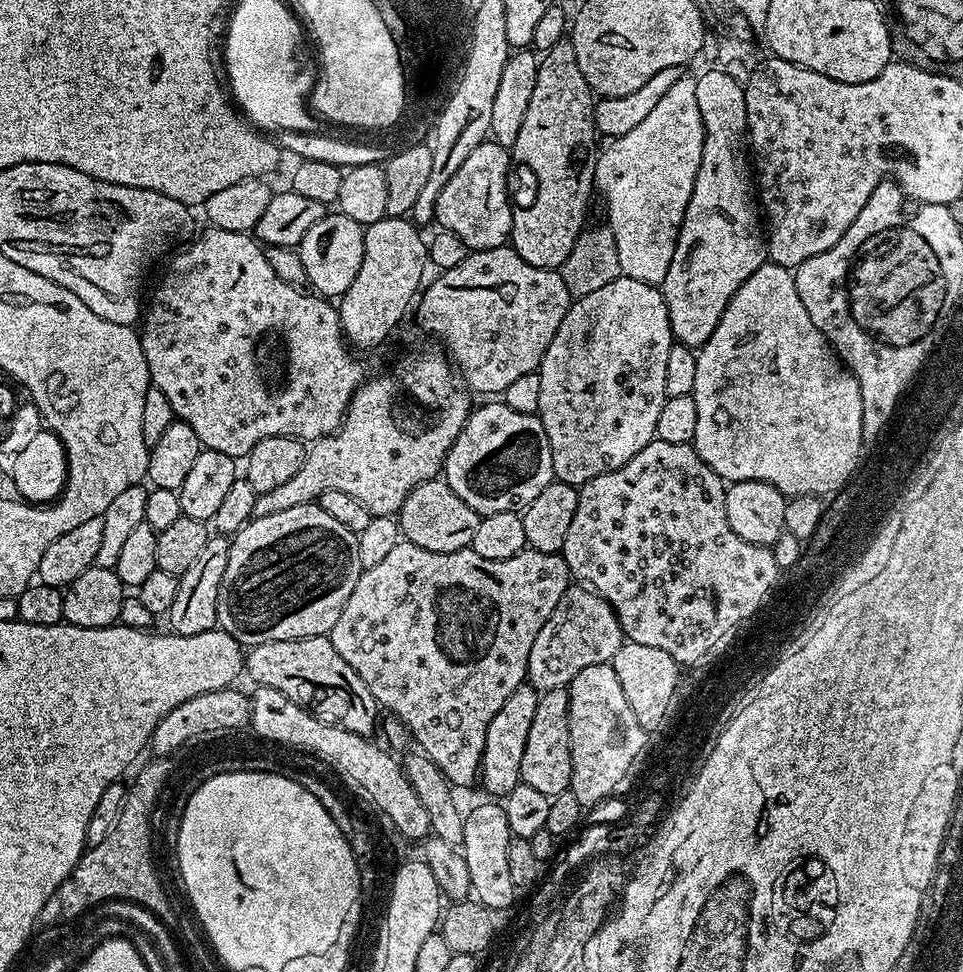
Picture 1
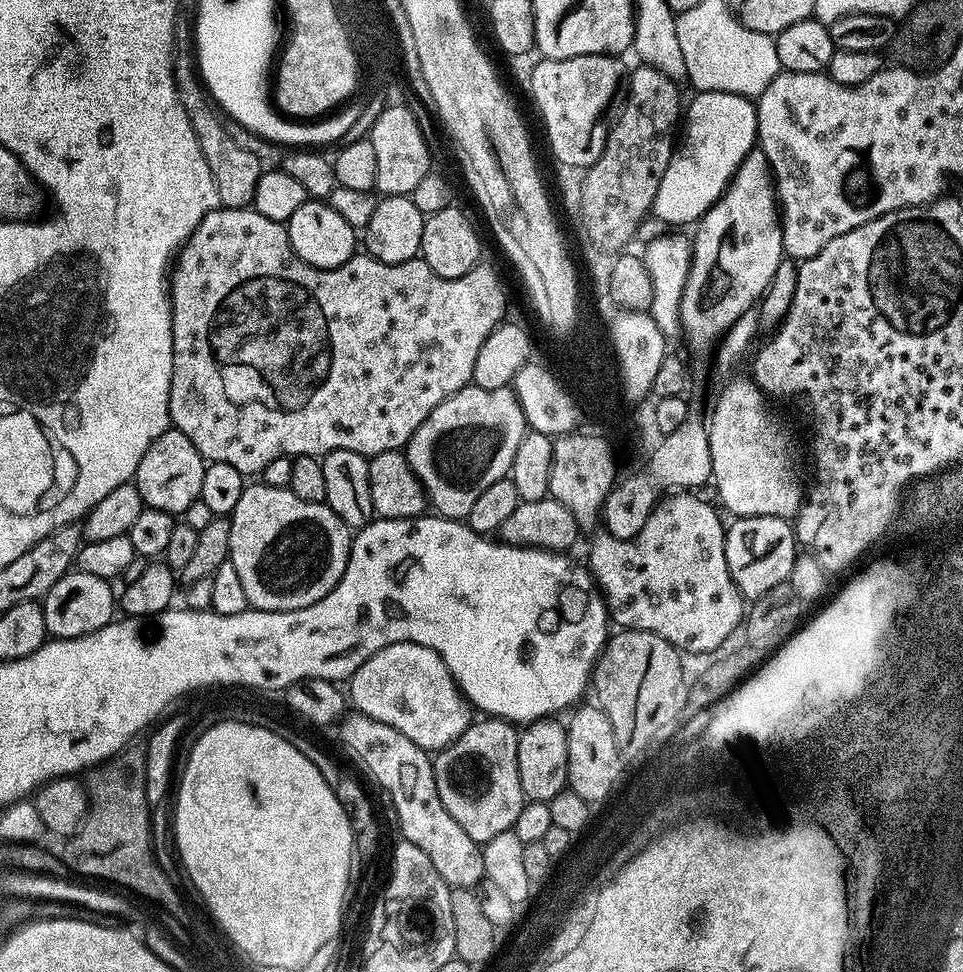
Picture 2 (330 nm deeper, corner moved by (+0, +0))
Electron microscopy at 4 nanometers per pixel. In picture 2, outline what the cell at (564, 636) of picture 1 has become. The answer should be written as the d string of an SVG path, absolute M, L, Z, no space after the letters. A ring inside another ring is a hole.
M414 642L391 644L378 650L378 654L366 658L366 662L362 662L362 666L358 666L356 673L347 681L346 696L359 715L374 718L386 726L394 726L398 734L406 734L410 742L414 742L429 754L435 754L447 748L449 744L455 744L456 739L474 720L474 709L461 694L446 662L433 648L418 646Z

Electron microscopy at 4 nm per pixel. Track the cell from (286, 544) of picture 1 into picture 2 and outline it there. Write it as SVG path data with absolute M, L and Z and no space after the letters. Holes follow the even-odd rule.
M257 482L257 484L249 483L242 490L242 498L238 498L238 506L234 506L234 510L230 514L230 550L228 551L228 560L234 566L234 570L238 570L238 578L242 581L249 609L257 608L267 612L302 610L306 606L326 598L326 594L330 594L330 590L334 590L334 586L340 581L342 574L346 570L346 562L350 558L350 550L352 549L352 538L353 533L344 525L342 518L338 518L338 514L334 514L334 510L328 508L327 503L302 502L302 498L298 498L298 494L294 494L289 487L279 488L263 482Z

